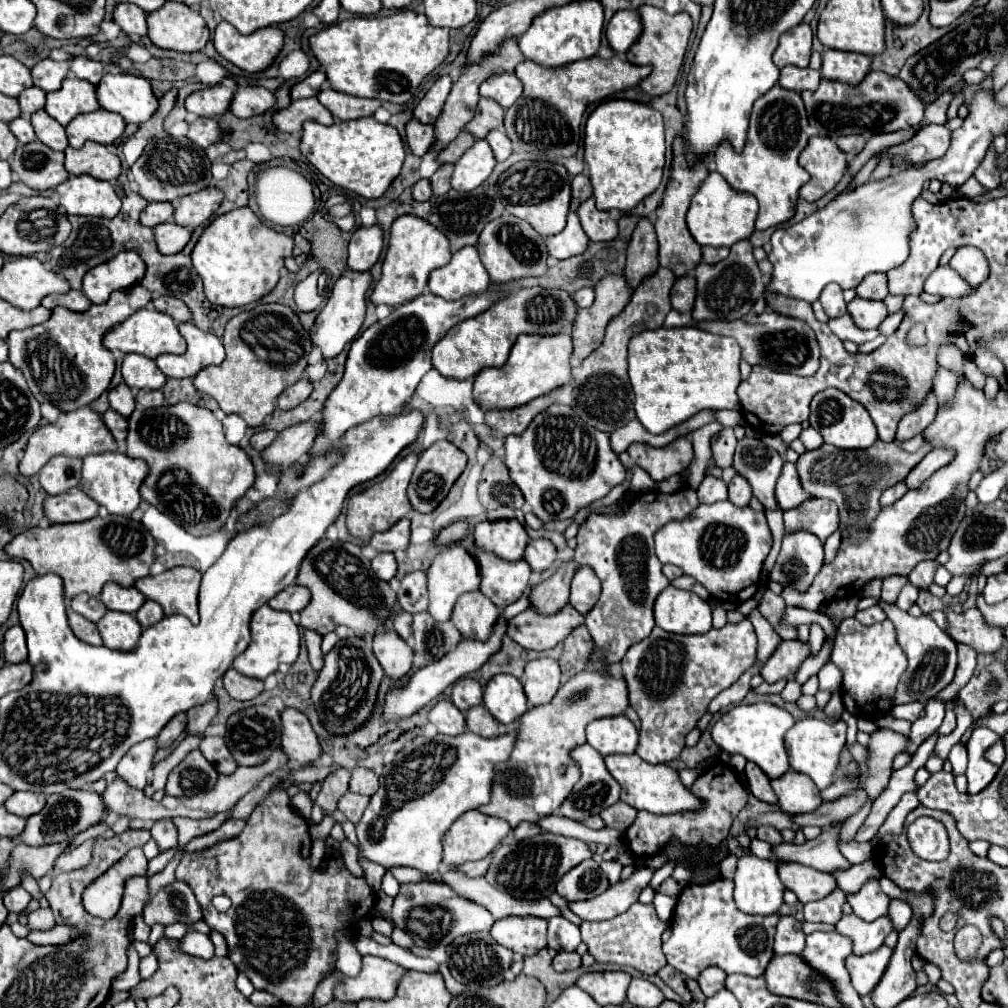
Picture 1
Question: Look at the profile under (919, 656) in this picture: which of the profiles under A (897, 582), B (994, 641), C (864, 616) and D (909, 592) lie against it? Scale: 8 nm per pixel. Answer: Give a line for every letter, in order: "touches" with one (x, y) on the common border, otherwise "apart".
A: touches (887, 602)
B: touches (951, 637)
C: touches (883, 610)
D: touches (900, 608)

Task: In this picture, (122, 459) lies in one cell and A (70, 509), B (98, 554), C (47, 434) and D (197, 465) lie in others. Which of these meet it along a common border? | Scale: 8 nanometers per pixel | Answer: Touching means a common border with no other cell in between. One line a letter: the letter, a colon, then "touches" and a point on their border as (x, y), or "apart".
A: touches (91, 497)
B: touches (118, 514)
C: touches (101, 452)
D: touches (148, 467)

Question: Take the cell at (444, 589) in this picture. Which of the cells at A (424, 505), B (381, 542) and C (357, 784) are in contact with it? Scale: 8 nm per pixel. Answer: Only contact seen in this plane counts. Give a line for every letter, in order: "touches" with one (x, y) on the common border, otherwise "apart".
A: apart
B: apart
C: apart

